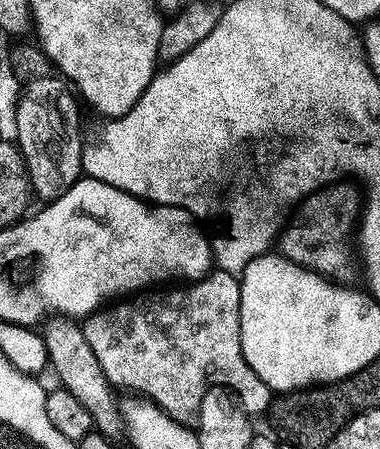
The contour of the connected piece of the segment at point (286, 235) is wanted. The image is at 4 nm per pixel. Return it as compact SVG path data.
M335 182L311 192L297 205L280 232L281 255L335 282L353 281L350 279L354 276L354 264L356 268L356 229L364 207L364 196L350 184L353 183Z

